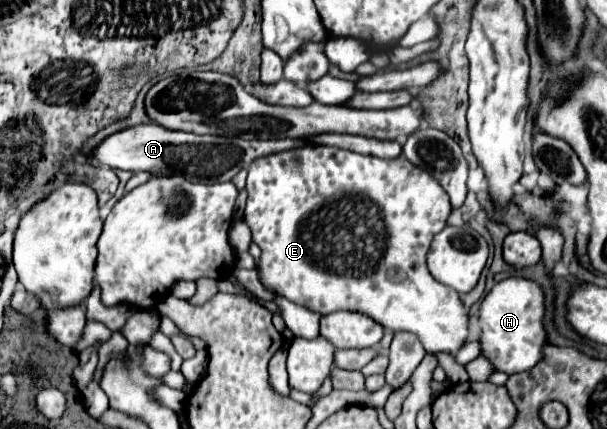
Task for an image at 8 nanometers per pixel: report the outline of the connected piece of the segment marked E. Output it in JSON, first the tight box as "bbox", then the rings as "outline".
{"bbox":[244,147,468,353],"outline":[[[300,147],[300,149],[290,149],[282,153],[272,153],[266,157],[258,157],[250,163],[248,167],[248,179],[246,179],[246,191],[248,191],[248,205],[244,213],[244,221],[248,223],[252,231],[254,243],[262,249],[260,257],[260,281],[264,283],[266,289],[274,289],[286,299],[290,299],[296,305],[302,305],[318,315],[330,315],[334,311],[356,311],[356,313],[366,313],[368,317],[374,317],[374,321],[380,321],[384,329],[390,331],[410,331],[416,333],[420,343],[428,353],[436,351],[446,351],[446,353],[456,353],[464,339],[468,337],[468,311],[460,303],[458,293],[454,289],[438,283],[430,271],[426,269],[426,253],[430,247],[430,241],[436,233],[440,233],[446,225],[446,219],[450,215],[450,201],[444,189],[438,185],[434,177],[430,177],[422,167],[412,165],[406,161],[404,155],[396,159],[378,159],[378,157],[368,157],[368,155],[358,155],[352,151],[336,149],[336,147]]]}

